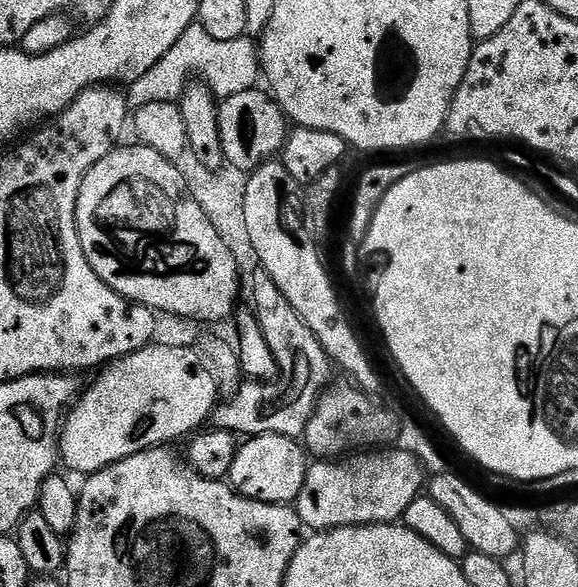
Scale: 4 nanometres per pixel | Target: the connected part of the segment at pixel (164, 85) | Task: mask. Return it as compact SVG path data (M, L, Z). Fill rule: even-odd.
M197 22L190 25L186 34L182 34L182 38L178 38L178 42L170 46L170 51L153 68L146 70L142 78L127 85L126 99L132 110L150 106L150 102L174 104L190 81L199 78L207 84L217 101L222 102L234 94L253 91L257 87L256 79L259 81L261 76L260 54L255 39L242 35L230 42L218 42L218 38L210 38L210 34L206 34L204 27Z

